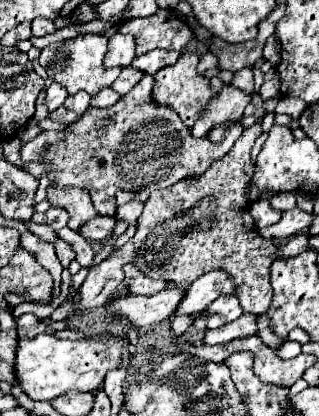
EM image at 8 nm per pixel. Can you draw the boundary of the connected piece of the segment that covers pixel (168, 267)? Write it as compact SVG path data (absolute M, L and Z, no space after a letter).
M256 120L256 124L252 124L244 130L244 134L232 146L232 150L224 158L214 160L202 176L194 176L190 180L180 180L178 184L174 184L170 188L152 192L150 198L144 202L144 210L136 224L136 234L122 248L114 250L104 262L100 262L98 266L94 266L88 272L86 280L78 288L78 292L82 292L82 294L76 302L74 316L78 320L84 320L96 308L106 306L108 300L112 298L112 294L118 292L118 288L124 280L124 266L128 262L138 266L140 270L148 272L152 278L156 278L156 280L164 278L166 282L172 282L174 286L180 286L180 288L188 288L196 278L200 278L212 270L224 270L230 276L230 280L234 282L234 294L236 294L238 302L242 304L242 312L256 314L256 316L264 314L272 300L270 264L276 256L280 256L280 254L290 256L290 252L286 252L286 248L276 248L270 238L264 238L258 232L258 228L254 226L254 218L248 214L250 200L246 194L248 194L248 182L254 174L254 164L252 164L250 152L260 134L262 134L262 120Z

